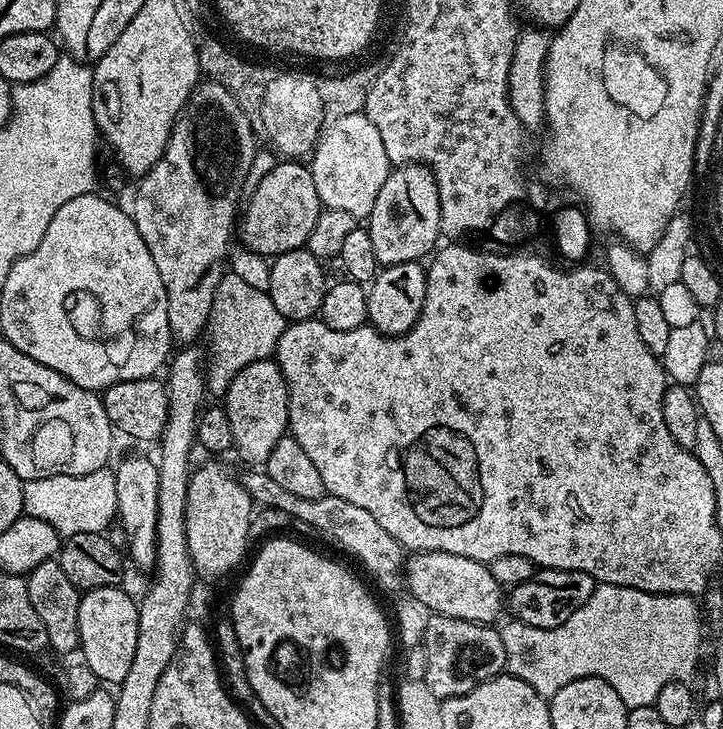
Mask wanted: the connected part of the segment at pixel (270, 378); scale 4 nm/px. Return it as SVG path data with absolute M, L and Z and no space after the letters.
M275 359L250 362L246 370L238 370L234 382L222 393L222 406L230 418L234 434L232 448L248 466L263 465L270 458L270 450L288 432L288 387Z

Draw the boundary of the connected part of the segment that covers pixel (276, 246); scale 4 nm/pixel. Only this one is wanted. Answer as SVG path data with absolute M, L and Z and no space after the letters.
M288 158L276 163L270 174L266 174L266 178L262 178L262 182L258 182L258 186L251 189L242 208L238 236L239 239L240 236L244 239L244 244L250 251L257 252L260 256L268 256L267 258L275 258L307 245L310 230L314 230L314 222L318 222L320 211L322 205L318 190L314 190L311 167L307 163Z

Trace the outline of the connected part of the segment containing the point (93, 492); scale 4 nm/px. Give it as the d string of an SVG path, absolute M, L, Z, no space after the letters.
M108 466L94 470L94 474L25 480L23 515L50 522L50 526L54 526L54 530L58 530L64 538L104 532L117 519L118 490L114 490L115 481L115 471Z

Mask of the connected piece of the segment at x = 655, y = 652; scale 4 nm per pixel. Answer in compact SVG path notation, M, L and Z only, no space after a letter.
M597 583L596 588L590 594L590 598L586 603L578 606L578 610L574 610L574 614L570 614L570 618L566 618L566 622L562 622L562 626L535 628L515 618L509 619L509 621L508 625L503 625L500 628L502 646L506 646L507 675L522 678L522 682L526 682L526 686L534 686L534 690L538 690L538 694L545 698L552 697L562 686L566 686L566 682L574 682L578 678L590 678L593 676L594 678L602 678L606 682L610 682L610 686L614 686L614 690L618 690L618 698L622 698L622 702L628 709L637 708L638 706L650 706L651 704L655 704L658 693L662 690L662 686L666 686L675 680L691 681L691 676L695 674L696 667L700 664L702 608L691 596L679 596L678 594L670 594L669 592L658 594L657 592L647 592L646 590L634 590L626 586Z

